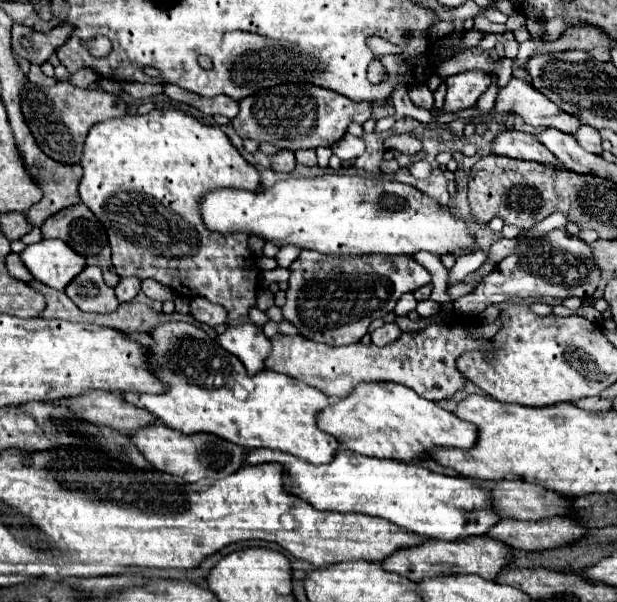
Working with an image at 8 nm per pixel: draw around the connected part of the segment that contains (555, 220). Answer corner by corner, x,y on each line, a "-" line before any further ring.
553,213
541,223
537,223
537,229
555,229
555,227
565,227
567,225
567,215
565,213

